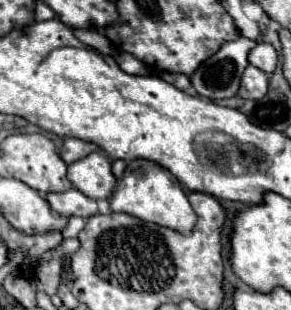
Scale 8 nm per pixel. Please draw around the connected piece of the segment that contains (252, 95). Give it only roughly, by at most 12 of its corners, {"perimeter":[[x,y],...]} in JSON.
{"perimeter":[[249,65],[237,95],[261,99],[267,93],[267,75]]}

